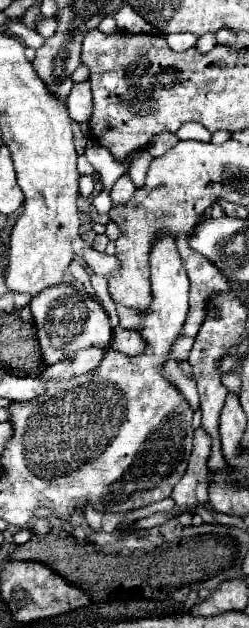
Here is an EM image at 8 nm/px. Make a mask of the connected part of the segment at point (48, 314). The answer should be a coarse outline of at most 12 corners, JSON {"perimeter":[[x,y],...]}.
{"perimeter":[[71,286],[29,306],[45,366],[113,338],[101,306],[71,306]]}

